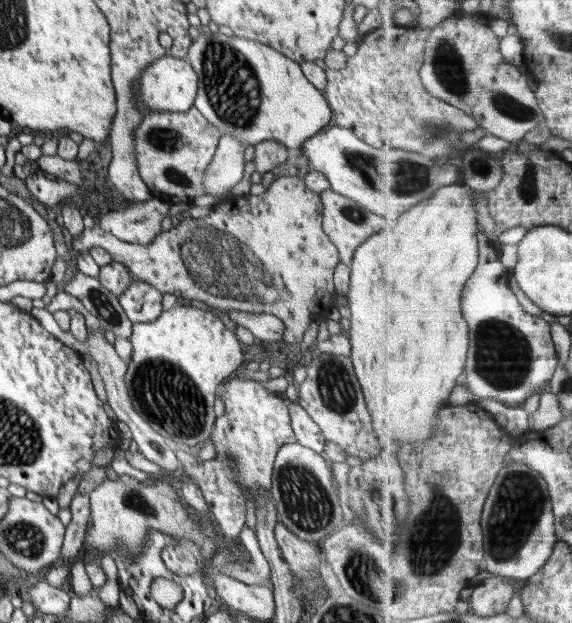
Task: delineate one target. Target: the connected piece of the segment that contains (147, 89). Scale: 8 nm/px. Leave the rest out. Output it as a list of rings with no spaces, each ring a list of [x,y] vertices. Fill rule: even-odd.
[[[170,55],[153,60],[141,72],[140,93],[136,95],[142,106],[153,112],[186,112],[192,108],[196,99],[197,76],[186,58],[179,59]]]

